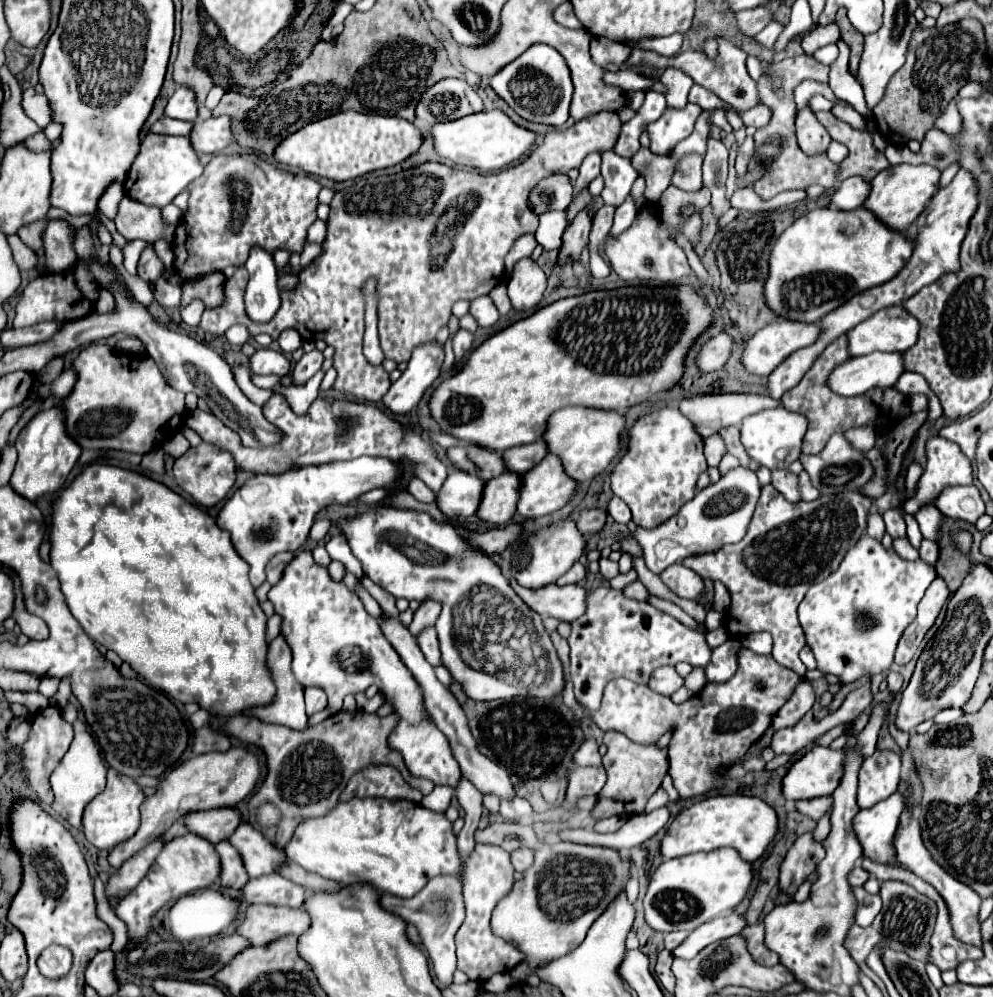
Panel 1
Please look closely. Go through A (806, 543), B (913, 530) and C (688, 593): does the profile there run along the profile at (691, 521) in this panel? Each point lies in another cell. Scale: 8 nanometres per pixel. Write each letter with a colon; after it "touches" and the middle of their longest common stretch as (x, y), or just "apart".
A: touches (731, 543)
B: apart
C: touches (668, 566)

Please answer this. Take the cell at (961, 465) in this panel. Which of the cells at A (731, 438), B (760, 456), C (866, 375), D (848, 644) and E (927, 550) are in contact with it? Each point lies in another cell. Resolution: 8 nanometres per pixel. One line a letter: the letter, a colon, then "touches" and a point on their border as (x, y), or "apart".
A: apart
B: apart
C: apart
D: apart
E: apart

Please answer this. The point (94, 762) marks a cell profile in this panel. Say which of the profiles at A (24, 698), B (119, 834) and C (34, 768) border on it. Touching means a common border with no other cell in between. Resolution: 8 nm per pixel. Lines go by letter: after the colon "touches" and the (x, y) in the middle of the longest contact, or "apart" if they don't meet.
A: apart
B: touches (92, 799)
C: touches (58, 764)

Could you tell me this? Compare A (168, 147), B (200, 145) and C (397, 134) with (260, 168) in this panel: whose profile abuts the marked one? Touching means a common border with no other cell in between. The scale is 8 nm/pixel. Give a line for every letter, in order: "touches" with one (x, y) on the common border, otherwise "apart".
A: touches (196, 178)
B: touches (217, 153)
C: touches (293, 169)

